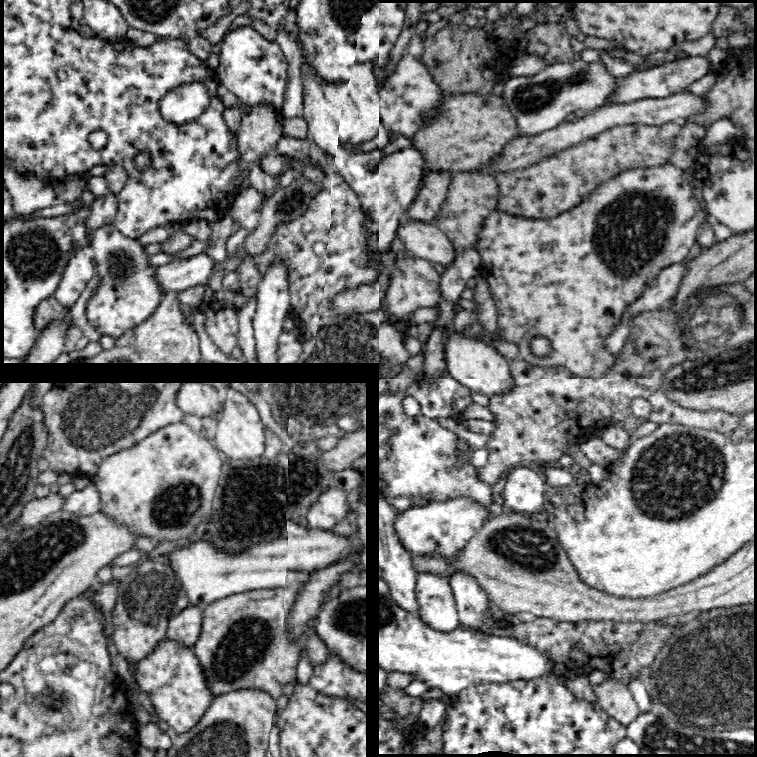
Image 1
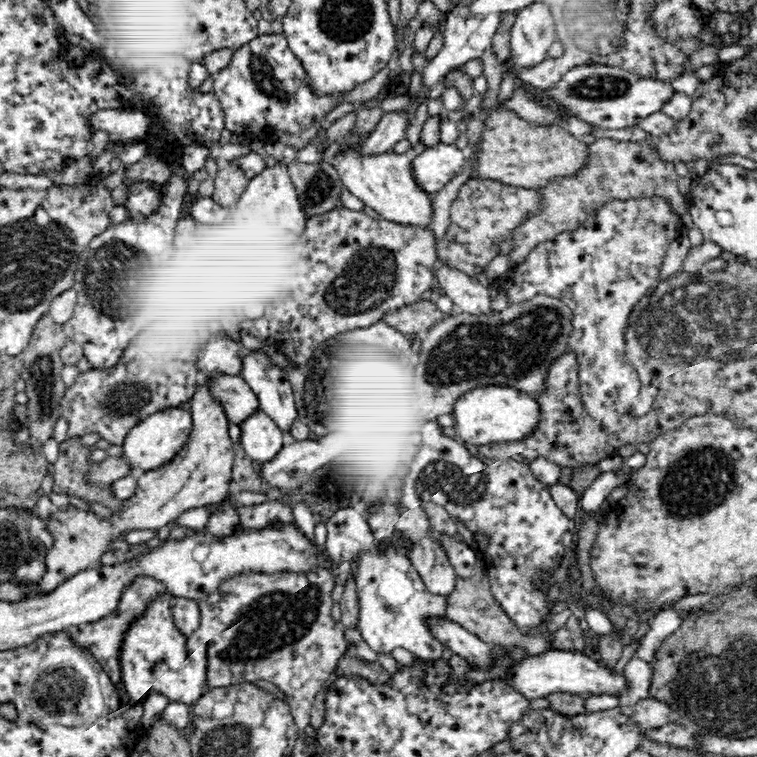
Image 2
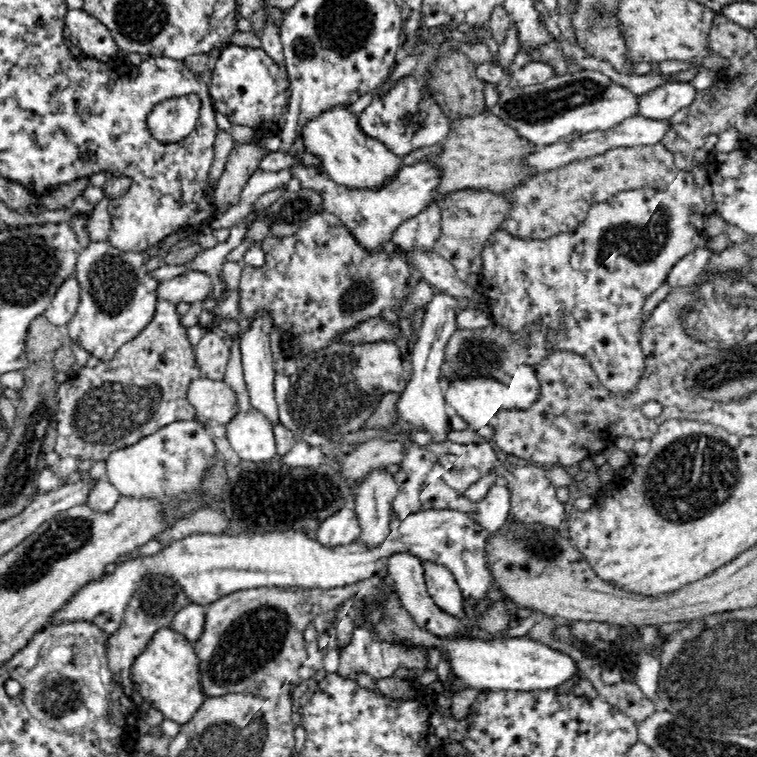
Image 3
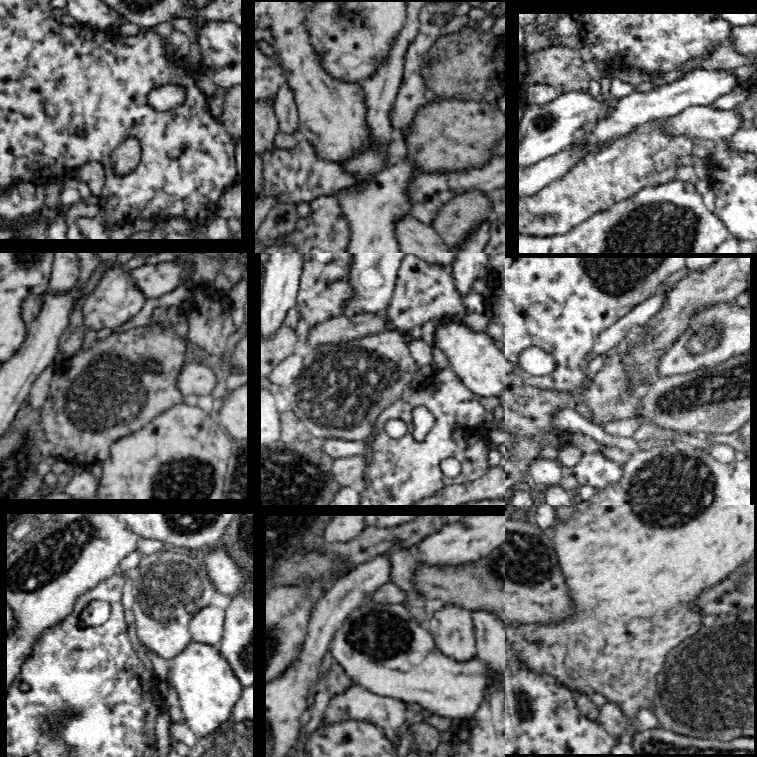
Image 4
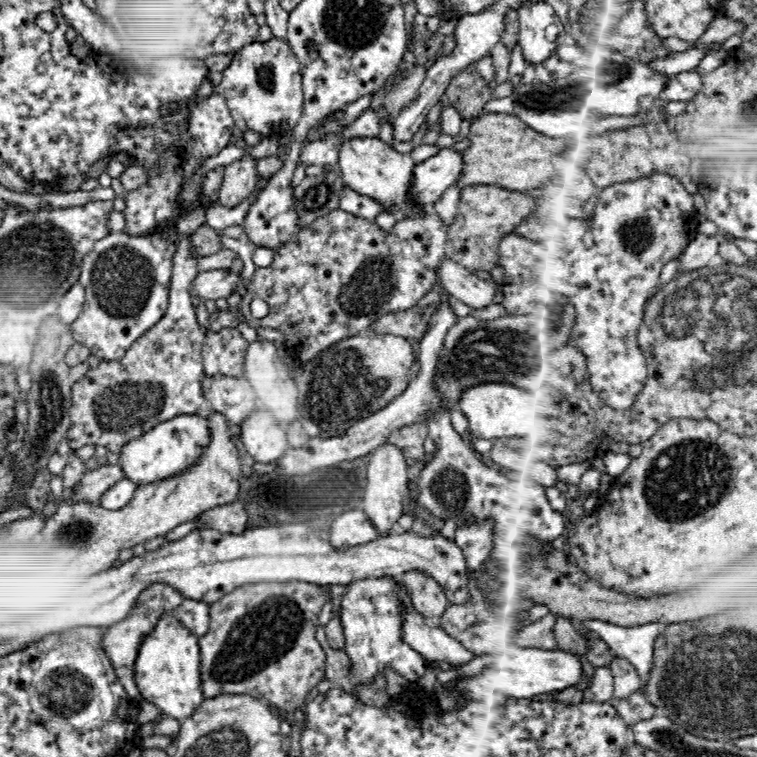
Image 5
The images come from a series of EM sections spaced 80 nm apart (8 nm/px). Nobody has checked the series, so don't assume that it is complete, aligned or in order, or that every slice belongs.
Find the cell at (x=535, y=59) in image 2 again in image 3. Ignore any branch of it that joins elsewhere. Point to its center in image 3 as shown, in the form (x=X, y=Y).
(x=519, y=0)

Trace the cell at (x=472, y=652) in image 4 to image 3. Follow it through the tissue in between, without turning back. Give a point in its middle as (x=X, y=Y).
(x=441, y=584)

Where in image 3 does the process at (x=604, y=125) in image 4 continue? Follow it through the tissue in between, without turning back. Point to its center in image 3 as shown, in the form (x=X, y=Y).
(x=660, y=104)

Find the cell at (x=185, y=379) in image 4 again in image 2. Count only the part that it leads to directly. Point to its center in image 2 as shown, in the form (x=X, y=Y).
(x=231, y=392)

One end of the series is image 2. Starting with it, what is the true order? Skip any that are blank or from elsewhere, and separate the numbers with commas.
2, 5, 3, 1, 4

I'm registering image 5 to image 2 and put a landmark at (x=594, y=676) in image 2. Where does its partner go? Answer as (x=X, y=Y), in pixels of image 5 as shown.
(x=586, y=674)

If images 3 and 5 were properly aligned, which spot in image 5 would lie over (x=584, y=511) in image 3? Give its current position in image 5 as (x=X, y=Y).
(x=578, y=514)

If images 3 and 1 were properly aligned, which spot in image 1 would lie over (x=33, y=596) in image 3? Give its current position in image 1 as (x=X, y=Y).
(x=27, y=598)

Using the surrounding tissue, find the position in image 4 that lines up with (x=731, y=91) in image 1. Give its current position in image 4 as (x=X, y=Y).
(x=746, y=111)

